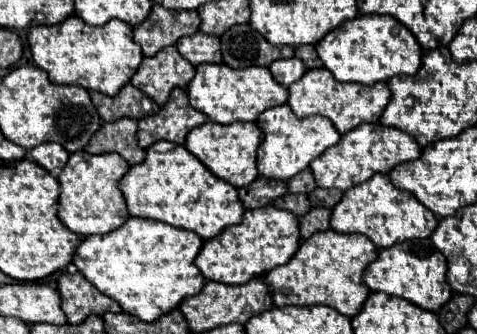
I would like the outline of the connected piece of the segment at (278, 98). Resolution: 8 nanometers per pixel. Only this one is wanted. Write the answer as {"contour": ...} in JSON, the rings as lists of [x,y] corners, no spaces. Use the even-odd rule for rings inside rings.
{"contour":[[[201,64],[197,66],[197,74],[187,86],[189,102],[195,110],[205,112],[211,122],[231,124],[235,120],[257,120],[257,116],[273,106],[287,102],[287,88],[273,80],[269,68],[251,66],[247,70],[233,70],[225,64]]]}

